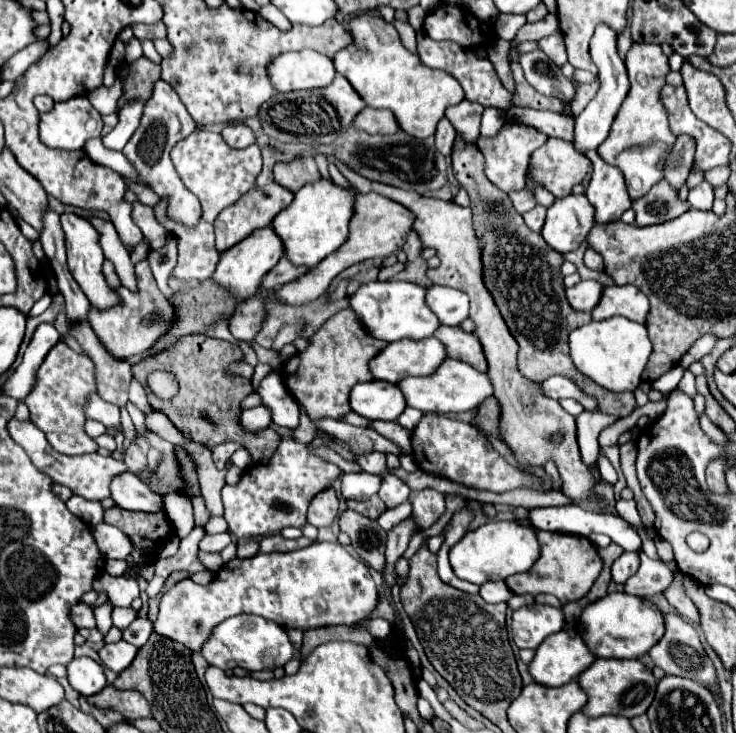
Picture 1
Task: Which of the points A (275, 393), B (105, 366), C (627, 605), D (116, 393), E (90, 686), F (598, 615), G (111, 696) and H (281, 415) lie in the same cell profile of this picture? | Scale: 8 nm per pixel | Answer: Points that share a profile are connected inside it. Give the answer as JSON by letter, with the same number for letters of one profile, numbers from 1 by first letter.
{"A":1,"B":2,"C":3,"D":2,"E":4,"F":3,"G":5,"H":1}

